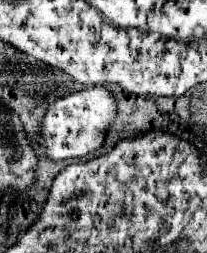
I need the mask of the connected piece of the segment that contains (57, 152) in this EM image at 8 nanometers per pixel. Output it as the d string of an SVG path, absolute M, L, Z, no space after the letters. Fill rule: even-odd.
M93 86L81 92L67 94L47 106L41 118L41 134L37 144L47 150L47 158L53 162L85 158L87 154L103 146L105 130L109 128L113 116L115 116L115 100L103 86Z

